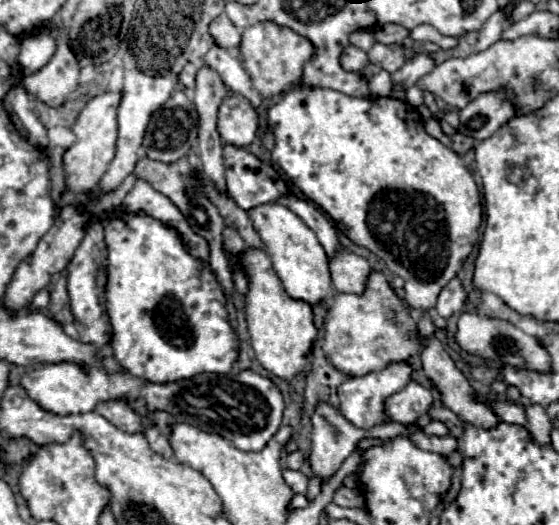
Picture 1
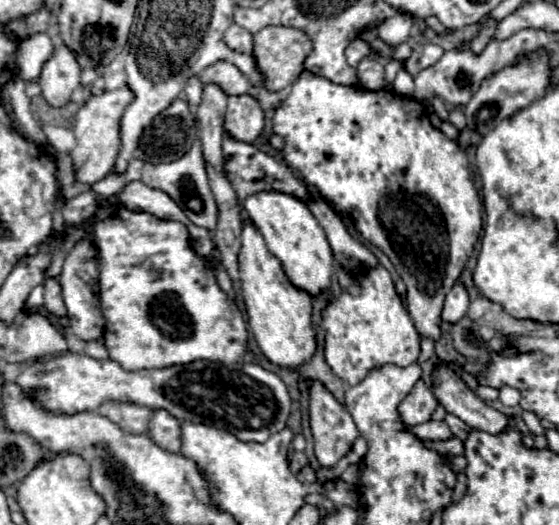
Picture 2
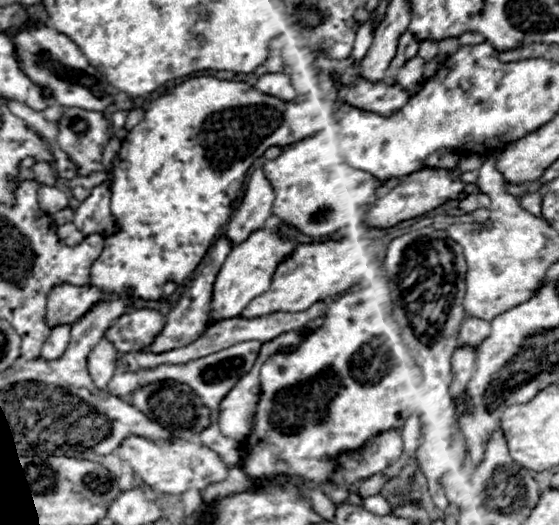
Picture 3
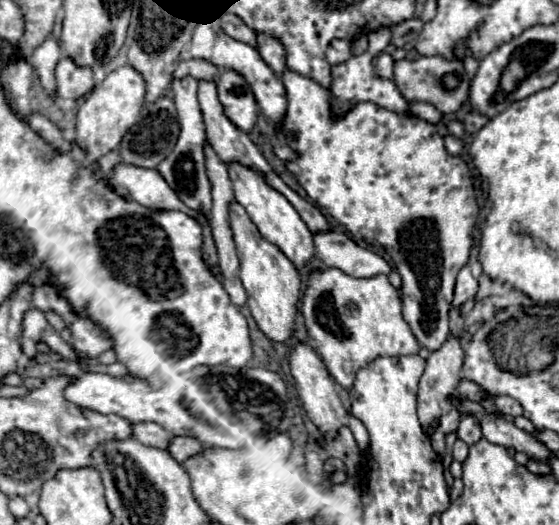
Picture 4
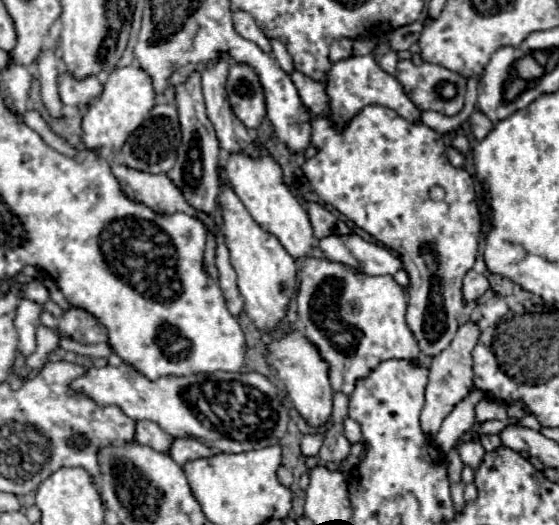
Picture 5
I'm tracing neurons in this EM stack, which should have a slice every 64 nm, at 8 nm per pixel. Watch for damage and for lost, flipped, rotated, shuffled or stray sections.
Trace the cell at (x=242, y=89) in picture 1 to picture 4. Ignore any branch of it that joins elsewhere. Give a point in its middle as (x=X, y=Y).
(x=199, y=69)

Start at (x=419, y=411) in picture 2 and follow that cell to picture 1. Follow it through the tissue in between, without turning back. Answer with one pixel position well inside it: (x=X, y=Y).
(x=406, y=407)

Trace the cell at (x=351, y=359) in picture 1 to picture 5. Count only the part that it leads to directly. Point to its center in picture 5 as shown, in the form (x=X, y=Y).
(x=358, y=320)

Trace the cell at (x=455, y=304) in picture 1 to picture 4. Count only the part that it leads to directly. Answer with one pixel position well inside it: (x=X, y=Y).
(x=465, y=289)

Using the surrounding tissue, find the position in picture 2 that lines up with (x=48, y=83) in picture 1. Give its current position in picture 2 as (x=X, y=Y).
(x=45, y=81)

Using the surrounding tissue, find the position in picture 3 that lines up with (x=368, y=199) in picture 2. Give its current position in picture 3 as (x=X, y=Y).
(x=210, y=196)

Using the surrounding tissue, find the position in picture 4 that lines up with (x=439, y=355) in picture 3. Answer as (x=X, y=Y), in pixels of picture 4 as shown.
(x=161, y=408)

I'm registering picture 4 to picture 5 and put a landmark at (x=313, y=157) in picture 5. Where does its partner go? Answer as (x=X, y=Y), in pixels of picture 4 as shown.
(x=307, y=159)

